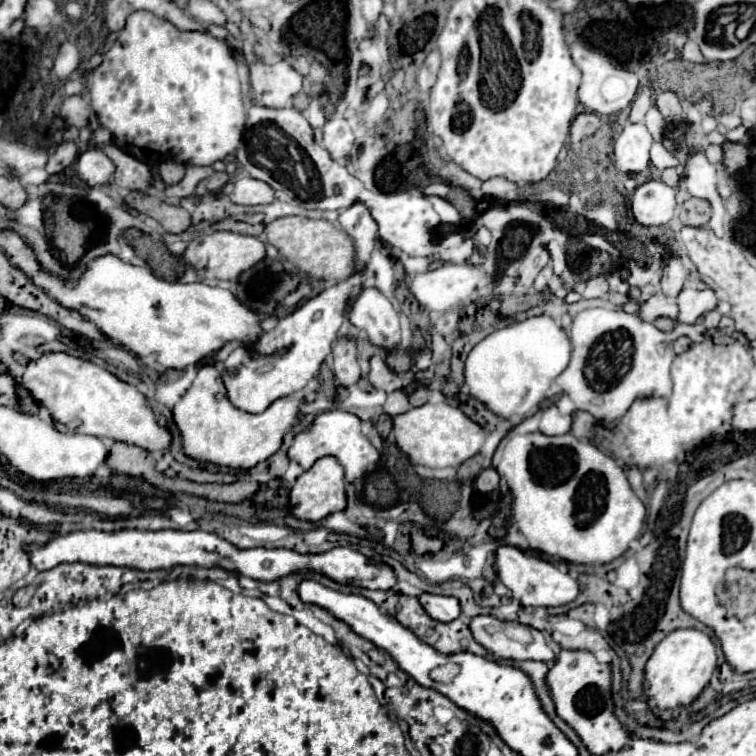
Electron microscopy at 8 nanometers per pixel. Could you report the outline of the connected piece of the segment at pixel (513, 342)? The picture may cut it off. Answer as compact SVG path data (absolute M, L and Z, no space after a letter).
M535 315L497 329L477 343L465 361L463 387L501 417L529 417L539 409L551 383L567 369L571 351L573 347L567 331L557 325L551 315Z

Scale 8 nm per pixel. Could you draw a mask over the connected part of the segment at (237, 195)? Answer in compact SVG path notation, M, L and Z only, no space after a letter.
M243 177L235 181L235 189L229 195L229 199L237 205L251 207L251 205L271 203L275 197L273 197L273 189L267 183L257 181L253 177Z

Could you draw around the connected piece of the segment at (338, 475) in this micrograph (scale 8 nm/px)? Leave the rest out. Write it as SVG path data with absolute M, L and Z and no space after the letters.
M321 457L309 471L305 471L291 489L291 511L295 517L305 521L321 521L335 511L343 511L347 507L345 495L345 469L335 457Z

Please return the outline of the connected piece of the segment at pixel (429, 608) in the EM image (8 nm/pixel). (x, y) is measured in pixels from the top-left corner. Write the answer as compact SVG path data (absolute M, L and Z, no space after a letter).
M423 593L421 595L421 605L425 607L425 611L429 613L431 619L441 621L441 623L449 623L449 621L453 621L461 615L461 603L459 603L457 597Z

